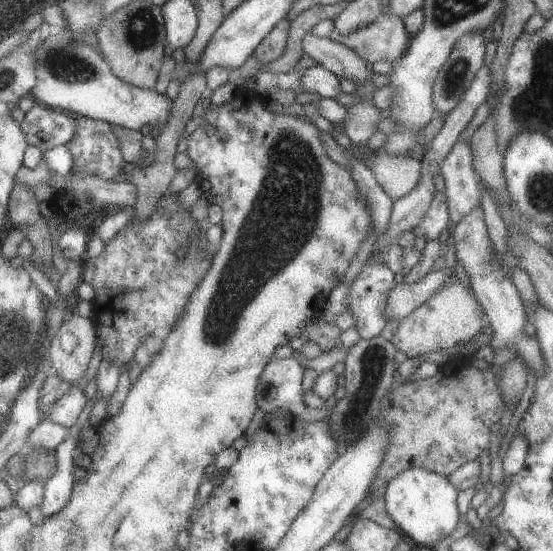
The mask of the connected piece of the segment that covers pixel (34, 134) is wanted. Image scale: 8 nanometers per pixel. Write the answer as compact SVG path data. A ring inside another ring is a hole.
M35 103L19 123L24 145L32 145L42 153L72 138L74 116L50 106Z

